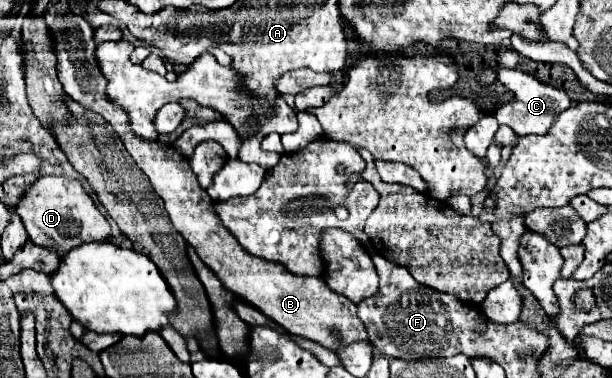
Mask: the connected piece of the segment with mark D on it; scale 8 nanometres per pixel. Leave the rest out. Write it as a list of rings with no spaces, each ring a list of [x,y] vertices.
[[[41,177],[29,185],[23,193],[17,213],[23,219],[23,225],[35,245],[55,251],[59,257],[65,257],[71,249],[91,241],[109,241],[111,227],[109,221],[95,207],[93,199],[85,193],[77,179],[67,177]]]

